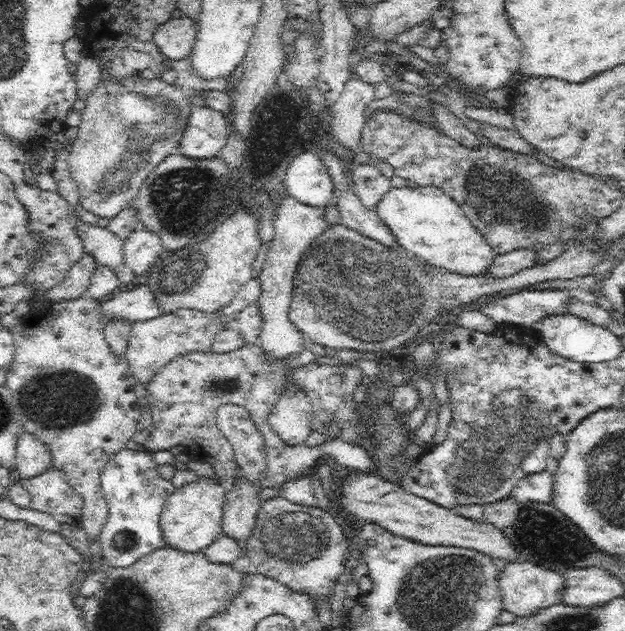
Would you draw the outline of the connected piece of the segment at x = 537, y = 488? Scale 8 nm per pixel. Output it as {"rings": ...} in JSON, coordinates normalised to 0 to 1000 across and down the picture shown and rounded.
{"rings":[[[872,743],[835,758],[819,780],[819,786],[830,796],[837,792],[878,796],[883,792],[885,772],[886,751]]]}

